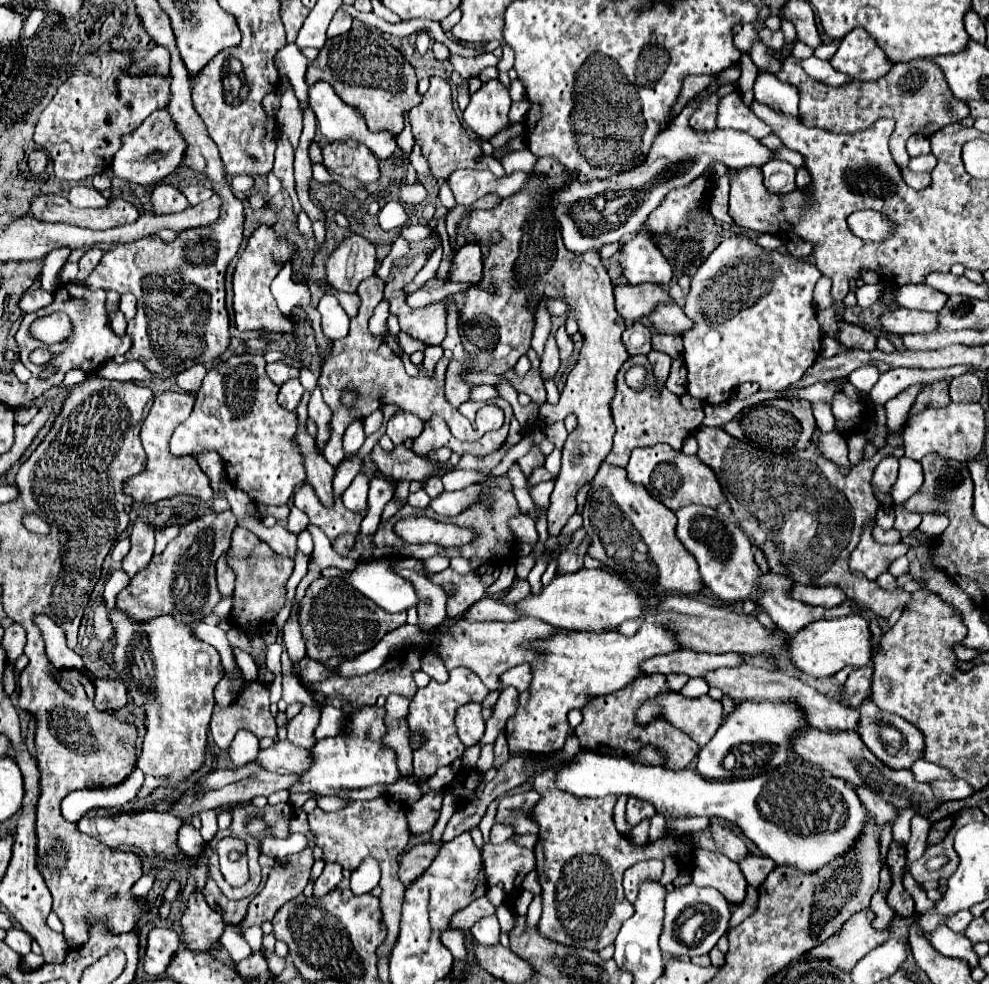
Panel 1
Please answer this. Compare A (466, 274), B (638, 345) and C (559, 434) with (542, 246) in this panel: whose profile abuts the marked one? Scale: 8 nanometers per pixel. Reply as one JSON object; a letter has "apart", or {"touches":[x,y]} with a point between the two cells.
{"A":{"touches":[480,276]},"B":{"touches":[622,342]},"C":{"touches":[554,422]}}

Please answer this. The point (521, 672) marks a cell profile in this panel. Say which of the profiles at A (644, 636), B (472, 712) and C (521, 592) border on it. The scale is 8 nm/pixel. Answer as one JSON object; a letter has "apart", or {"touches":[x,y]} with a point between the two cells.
{"A":{"touches":[531,680]},"B":"apart","C":"apart"}

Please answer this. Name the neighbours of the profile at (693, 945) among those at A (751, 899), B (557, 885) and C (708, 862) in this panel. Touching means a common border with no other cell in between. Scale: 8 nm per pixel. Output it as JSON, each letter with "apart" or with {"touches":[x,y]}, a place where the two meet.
{"A":{"touches":[729,919]},"B":{"touches":[683,886]},"C":{"touches":[717,890]}}

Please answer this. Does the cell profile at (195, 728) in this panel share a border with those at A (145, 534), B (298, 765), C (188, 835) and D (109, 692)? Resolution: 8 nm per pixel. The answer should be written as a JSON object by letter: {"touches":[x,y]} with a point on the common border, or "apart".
{"A":{"touches":[125,573]},"B":"apart","C":"apart","D":{"touches":[124,685]}}

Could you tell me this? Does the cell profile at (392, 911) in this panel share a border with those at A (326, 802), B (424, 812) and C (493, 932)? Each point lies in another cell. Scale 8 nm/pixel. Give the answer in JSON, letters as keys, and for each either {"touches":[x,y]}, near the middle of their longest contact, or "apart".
{"A":{"touches":[336,810]},"B":{"touches":[407,821]},"C":"apart"}

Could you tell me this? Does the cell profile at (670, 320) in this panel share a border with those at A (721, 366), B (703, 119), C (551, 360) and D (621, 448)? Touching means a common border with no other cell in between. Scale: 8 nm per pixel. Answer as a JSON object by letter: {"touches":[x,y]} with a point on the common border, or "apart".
{"A":{"touches":[689,318]},"B":"apart","C":"apart","D":"apart"}

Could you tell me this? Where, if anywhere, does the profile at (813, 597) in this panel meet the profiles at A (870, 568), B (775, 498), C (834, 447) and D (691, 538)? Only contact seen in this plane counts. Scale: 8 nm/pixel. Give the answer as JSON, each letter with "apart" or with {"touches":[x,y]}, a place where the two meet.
{"A":"apart","B":{"touches":[824,584]},"C":"apart","D":{"touches":[813,604]}}

